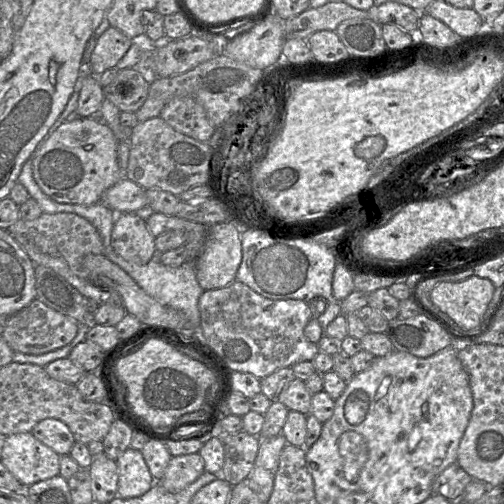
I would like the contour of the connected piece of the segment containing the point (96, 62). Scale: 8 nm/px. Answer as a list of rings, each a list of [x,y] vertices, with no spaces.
[[[109,26],[98,37],[90,63],[93,75],[114,68],[131,46],[131,39],[120,30]]]

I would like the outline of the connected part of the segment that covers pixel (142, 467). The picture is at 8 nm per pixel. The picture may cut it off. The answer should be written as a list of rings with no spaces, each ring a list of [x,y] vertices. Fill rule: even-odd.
[[[129,447],[116,460],[118,467],[118,496],[139,497],[148,492],[155,480],[140,450]]]

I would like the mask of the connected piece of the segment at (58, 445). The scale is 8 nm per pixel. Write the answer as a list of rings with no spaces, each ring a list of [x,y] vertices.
[[[46,418],[38,422],[31,430],[32,435],[54,452],[69,455],[75,439],[66,424],[54,418]]]

